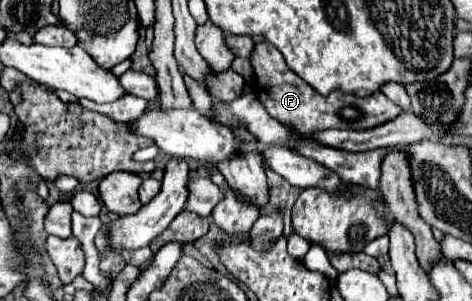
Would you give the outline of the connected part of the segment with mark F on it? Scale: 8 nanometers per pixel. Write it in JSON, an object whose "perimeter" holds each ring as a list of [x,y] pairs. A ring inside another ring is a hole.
{"perimeter":[[[256,44],[254,54],[250,56],[254,74],[256,74],[256,90],[258,98],[268,110],[272,118],[276,118],[282,124],[292,126],[296,132],[302,134],[312,134],[316,130],[324,128],[338,128],[338,130],[370,130],[374,126],[382,126],[390,120],[394,120],[402,110],[390,102],[384,94],[374,94],[370,98],[358,98],[352,94],[342,94],[342,92],[332,92],[328,96],[318,94],[314,88],[310,88],[298,74],[294,74],[282,54],[268,44]]]}

